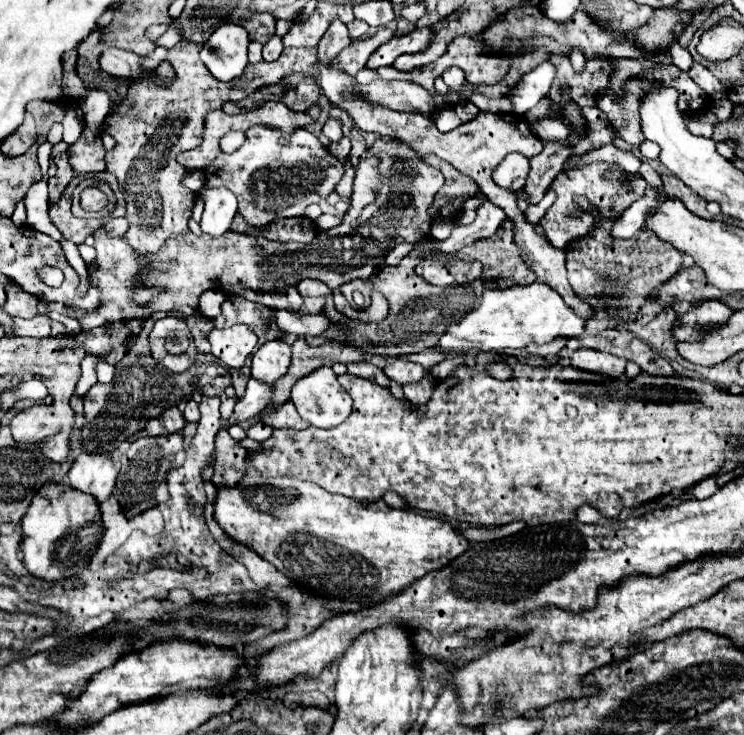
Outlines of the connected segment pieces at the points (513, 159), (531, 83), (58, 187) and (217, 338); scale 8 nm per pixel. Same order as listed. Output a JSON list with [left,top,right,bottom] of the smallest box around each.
[[493,152,529,190],[509,62,555,116],[49,152,73,200],[209,324,257,368]]

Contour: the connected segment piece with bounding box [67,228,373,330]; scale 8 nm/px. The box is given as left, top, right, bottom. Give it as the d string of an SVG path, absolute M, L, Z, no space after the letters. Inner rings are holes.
M101 228L95 232L95 260L87 266L89 280L99 288L99 312L79 312L73 308L67 308L69 314L75 314L83 330L91 330L95 326L101 326L105 322L119 322L129 320L133 316L149 318L153 312L169 312L179 310L185 316L193 314L197 310L199 296L209 288L221 288L225 284L245 284L253 290L273 290L273 288L285 288L295 286L303 278L317 278L323 280L331 292L339 290L343 284L351 280L367 280L373 272L373 266L355 266L355 278L341 278L329 270L329 264L325 256L317 252L295 252L295 254L283 254L271 258L271 262L261 262L261 246L267 246L267 238L261 236L249 236L249 234L237 234L237 232L225 232L219 238L213 238L209 234L195 236L191 232L184 235L172 236L167 239L163 248L157 254L151 256L139 256L123 238L109 238ZM135 286L165 286L161 294L157 294L149 306L135 306L133 294L137 292Z

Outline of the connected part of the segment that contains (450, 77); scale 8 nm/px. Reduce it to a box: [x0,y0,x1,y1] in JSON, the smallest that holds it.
[441,66,465,94]

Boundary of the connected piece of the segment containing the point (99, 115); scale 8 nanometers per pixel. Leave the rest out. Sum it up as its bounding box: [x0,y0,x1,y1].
[83,88,109,130]

